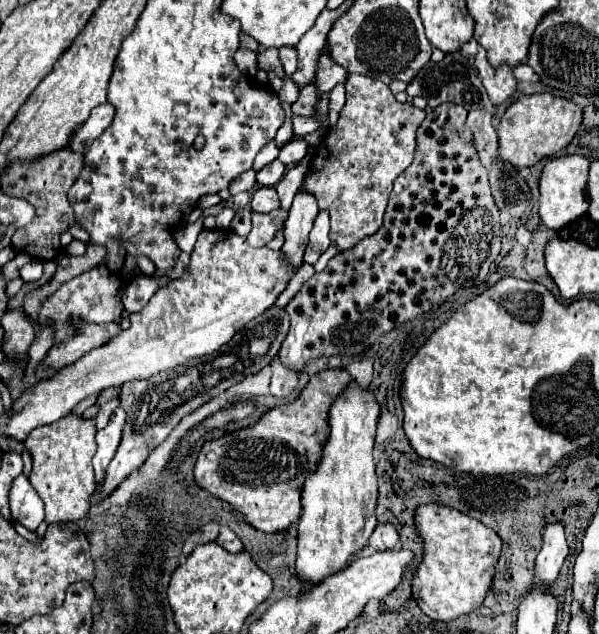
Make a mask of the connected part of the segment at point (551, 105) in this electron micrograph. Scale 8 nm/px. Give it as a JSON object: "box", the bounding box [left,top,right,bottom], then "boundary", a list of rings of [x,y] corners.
{"box":[497,94,581,168],"boundary":[[[543,94],[521,96],[503,114],[497,136],[499,136],[499,160],[509,162],[513,168],[535,166],[543,158],[557,156],[575,136],[581,124],[581,108],[569,100]]]}

